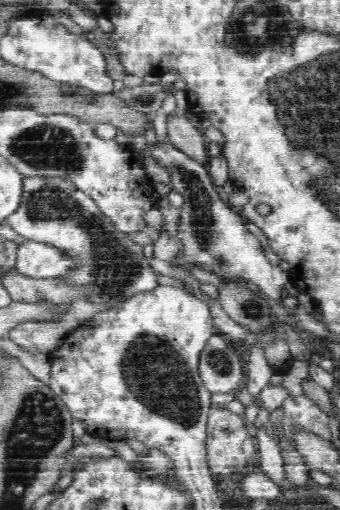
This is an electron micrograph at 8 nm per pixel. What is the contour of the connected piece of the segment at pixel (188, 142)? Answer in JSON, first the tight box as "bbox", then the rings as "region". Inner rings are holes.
{"bbox":[167,113,210,164],"region":[[[171,113],[167,117],[167,136],[171,143],[200,164],[207,164],[210,155],[207,139],[188,118]]]}

